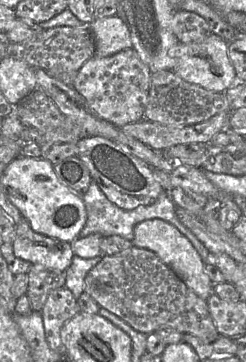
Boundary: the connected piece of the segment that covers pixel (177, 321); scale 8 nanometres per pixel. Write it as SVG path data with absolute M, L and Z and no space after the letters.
M132 246L114 255L104 255L87 273L84 292L100 308L108 310L145 335L164 328L201 338L215 338L219 334L206 300L195 294L170 267L148 249Z

